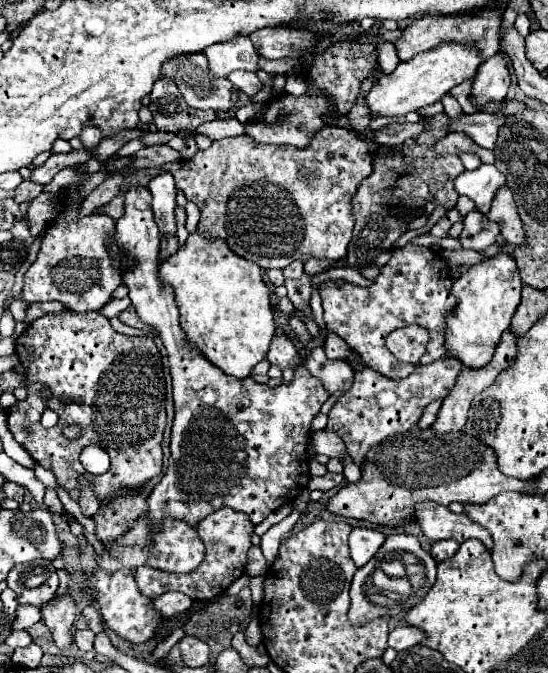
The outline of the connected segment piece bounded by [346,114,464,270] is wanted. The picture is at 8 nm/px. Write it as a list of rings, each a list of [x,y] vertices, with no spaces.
[[[438,114],[432,118],[424,118],[432,124],[432,128],[424,134],[420,134],[414,140],[406,140],[400,148],[378,148],[374,156],[374,172],[360,184],[354,200],[352,200],[352,214],[354,214],[354,236],[348,246],[346,266],[350,268],[366,268],[372,266],[370,260],[376,260],[380,254],[388,252],[392,244],[404,234],[408,220],[398,220],[390,216],[390,206],[402,206],[406,210],[422,210],[426,202],[442,204],[446,208],[454,208],[458,200],[458,192],[454,190],[454,180],[460,172],[464,172],[464,166],[458,156],[450,154],[436,154],[432,152],[432,144],[446,136],[444,124],[448,122],[446,114]]]

